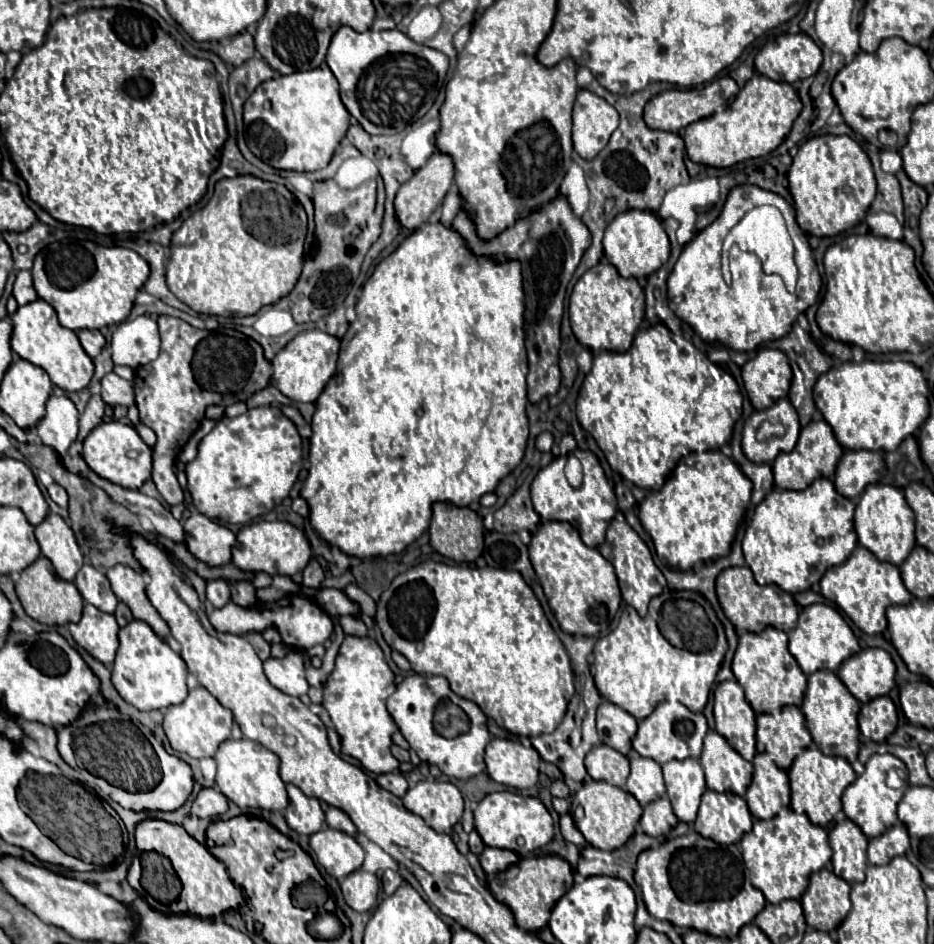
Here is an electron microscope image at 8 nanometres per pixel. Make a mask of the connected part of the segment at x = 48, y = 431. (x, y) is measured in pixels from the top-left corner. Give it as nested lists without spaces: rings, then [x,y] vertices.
[[[51,395],[47,401],[47,415],[37,423],[43,445],[57,453],[67,453],[77,437],[77,409],[67,397]]]

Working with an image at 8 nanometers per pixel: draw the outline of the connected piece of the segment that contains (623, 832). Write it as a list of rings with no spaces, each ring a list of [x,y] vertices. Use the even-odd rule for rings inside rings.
[[[587,781],[575,795],[572,796],[572,816],[577,829],[583,833],[585,841],[591,847],[601,851],[615,851],[625,845],[627,839],[635,833],[635,827],[641,819],[641,805],[627,791],[613,787],[605,781]]]

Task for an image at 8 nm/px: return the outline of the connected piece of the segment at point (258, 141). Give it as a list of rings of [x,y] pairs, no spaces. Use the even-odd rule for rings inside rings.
[[[327,65],[311,69],[311,71],[297,71],[291,75],[281,75],[269,79],[253,91],[253,95],[245,101],[245,139],[247,147],[255,157],[275,169],[291,169],[291,171],[317,171],[327,167],[333,157],[333,151],[341,143],[349,127],[349,111],[341,103],[339,97],[339,83]]]

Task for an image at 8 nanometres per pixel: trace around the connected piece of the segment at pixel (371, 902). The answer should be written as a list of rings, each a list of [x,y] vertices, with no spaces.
[[[357,869],[341,879],[341,893],[351,909],[357,913],[369,913],[377,903],[379,881],[373,873]]]

